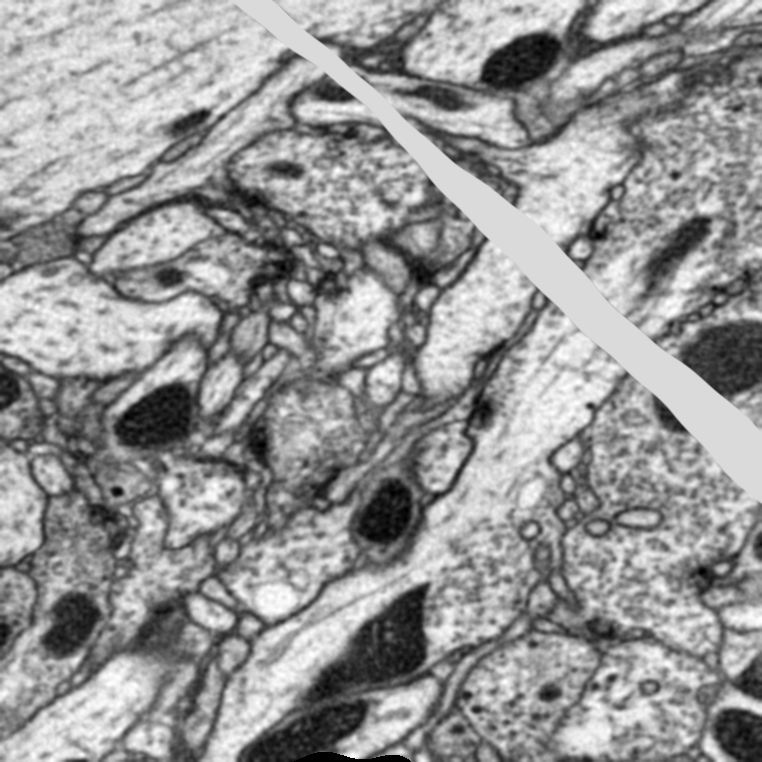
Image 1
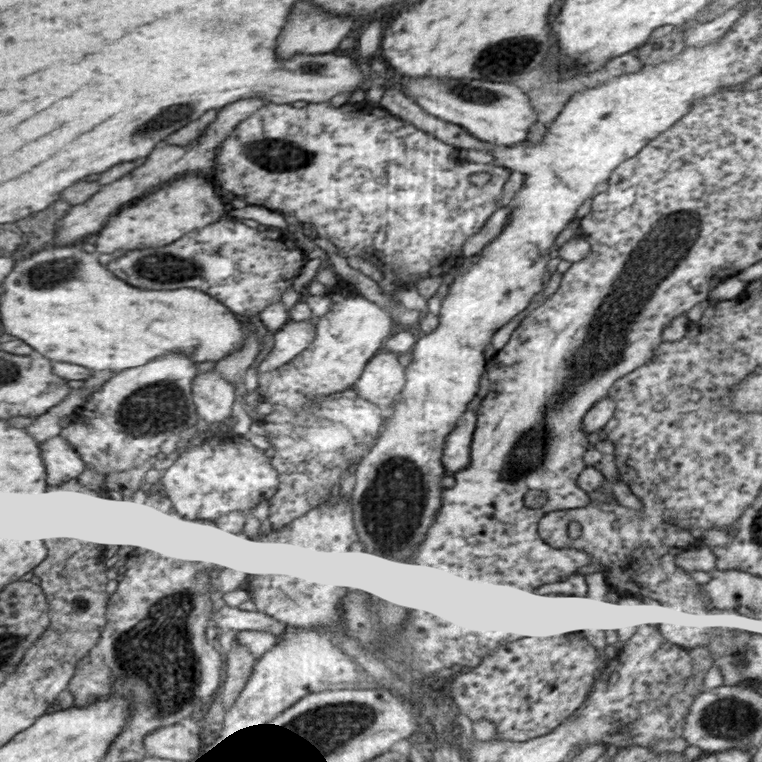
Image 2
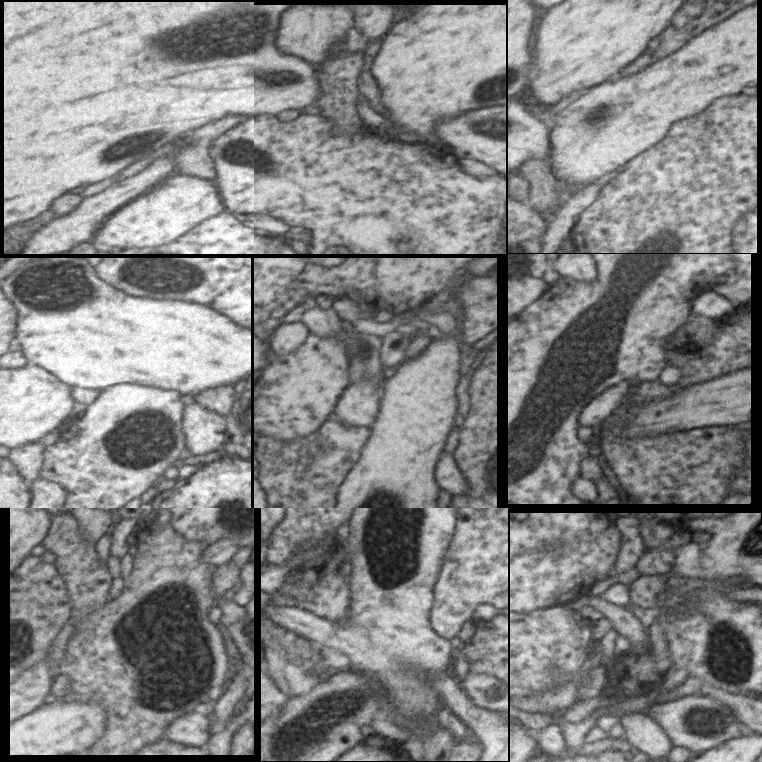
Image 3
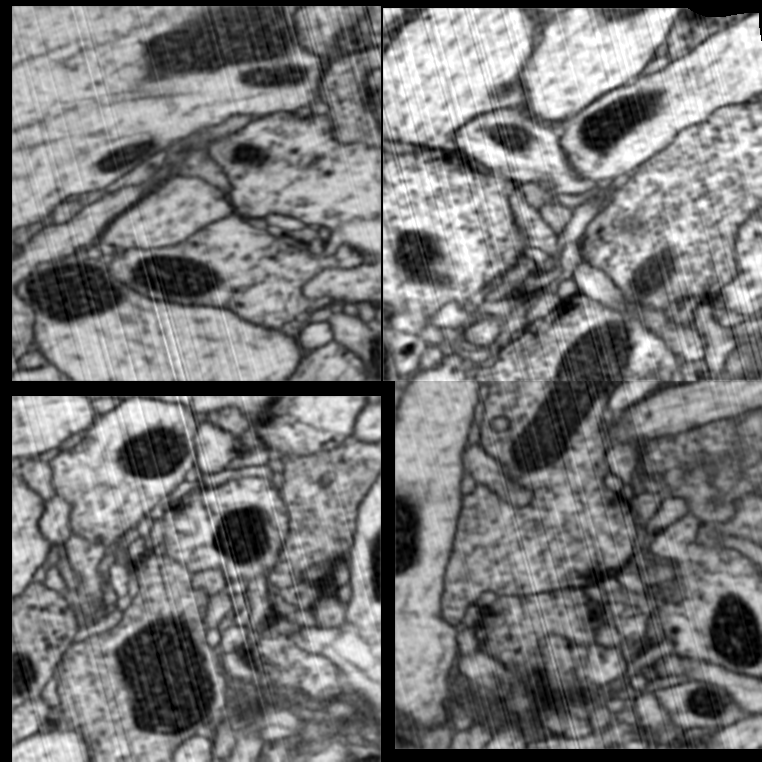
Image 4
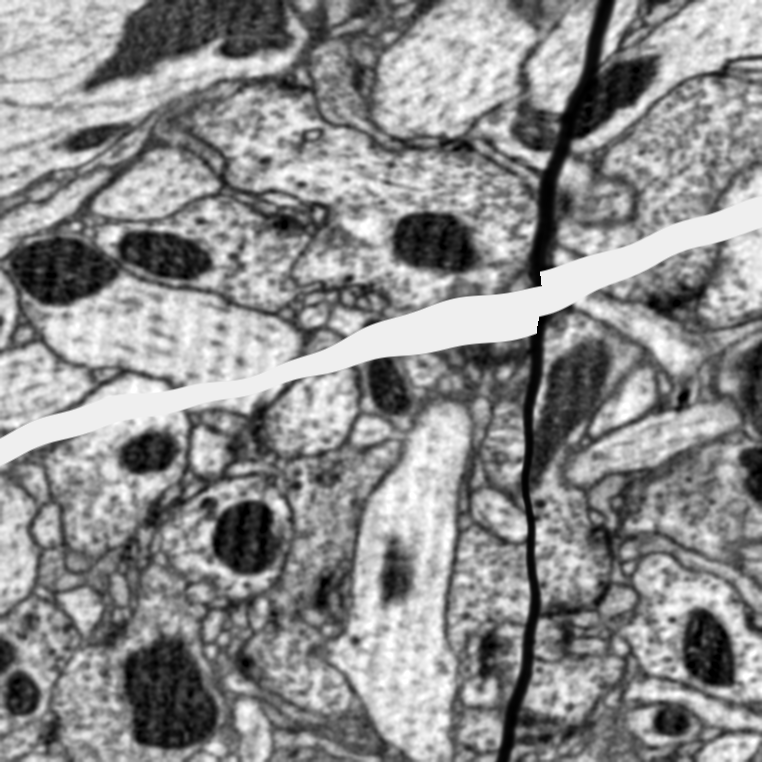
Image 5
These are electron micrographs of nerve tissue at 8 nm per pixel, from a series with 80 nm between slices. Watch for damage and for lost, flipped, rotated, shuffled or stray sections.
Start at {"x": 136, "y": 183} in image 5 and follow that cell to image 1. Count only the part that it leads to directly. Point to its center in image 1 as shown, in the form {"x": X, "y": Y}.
{"x": 164, "y": 234}

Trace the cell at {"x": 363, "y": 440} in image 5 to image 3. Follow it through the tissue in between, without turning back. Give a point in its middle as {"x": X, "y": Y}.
{"x": 358, "y": 407}

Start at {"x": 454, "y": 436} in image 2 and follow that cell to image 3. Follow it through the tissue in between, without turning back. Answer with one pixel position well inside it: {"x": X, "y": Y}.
{"x": 449, "y": 477}

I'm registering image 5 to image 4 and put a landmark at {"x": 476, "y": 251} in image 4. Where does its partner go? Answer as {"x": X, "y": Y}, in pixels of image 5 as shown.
{"x": 490, "y": 232}

